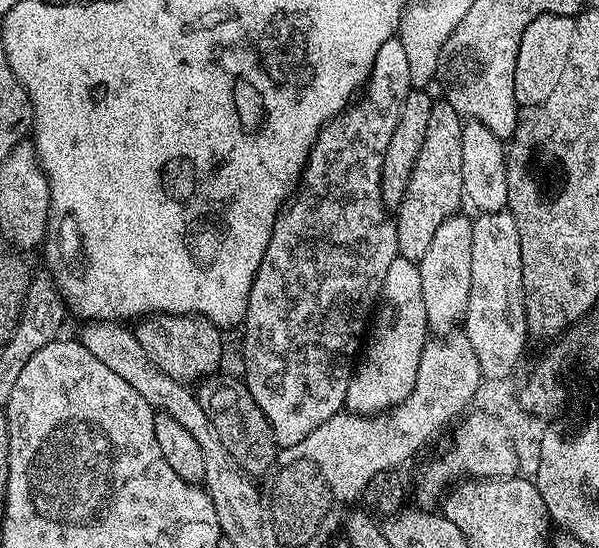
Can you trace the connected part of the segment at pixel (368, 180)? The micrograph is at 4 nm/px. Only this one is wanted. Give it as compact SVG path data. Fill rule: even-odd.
M400 37L387 39L382 45L382 49L378 49L378 55L374 57L374 63L362 90L340 114L335 115L329 123L325 123L323 129L312 140L308 159L304 163L303 171L300 172L300 181L297 183L295 191L292 192L292 198L288 200L284 210L277 217L274 229L270 233L270 245L266 245L262 265L254 277L254 285L248 294L248 304L242 324L242 332L244 331L242 378L245 385L249 387L254 401L258 403L270 423L277 448L283 449L290 445L298 445L298 441L302 441L302 437L314 433L314 429L318 429L318 425L322 425L322 421L330 421L330 417L341 414L345 410L346 389L352 380L354 370L352 354L356 350L356 354L361 350L362 340L366 335L366 323L363 323L363 319L367 320L373 314L374 304L379 300L380 290L386 281L386 269L390 269L390 261L397 259L400 253L395 218L382 201L382 157L386 157L386 145L390 145L390 136L394 134L394 128L398 125L398 112L402 109L402 101L406 101L406 97L413 87L412 59L408 56L403 41L400 40Z

